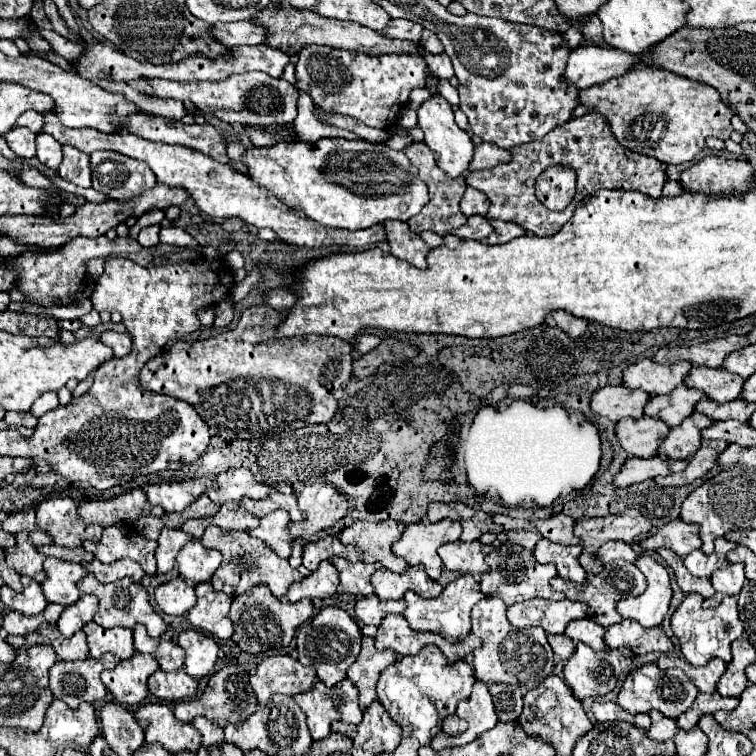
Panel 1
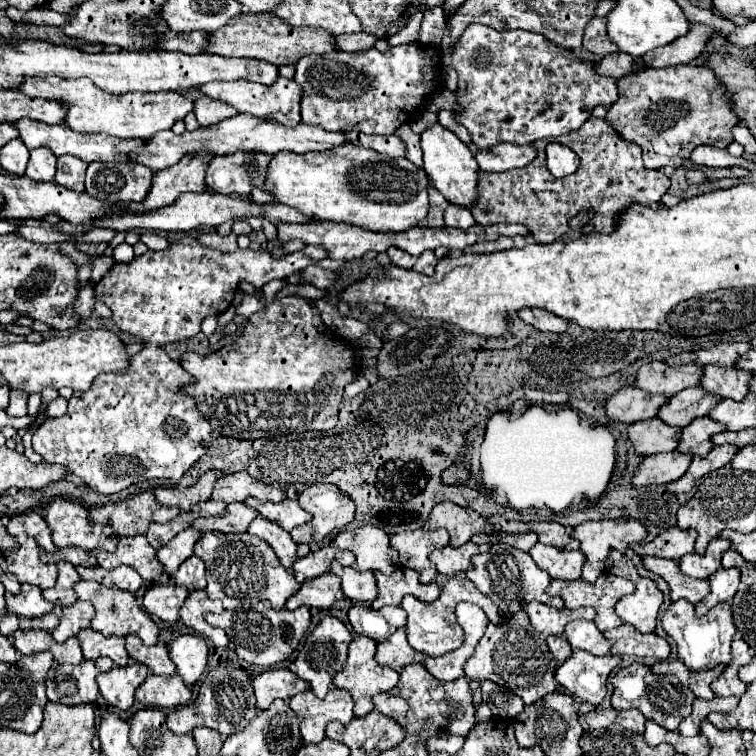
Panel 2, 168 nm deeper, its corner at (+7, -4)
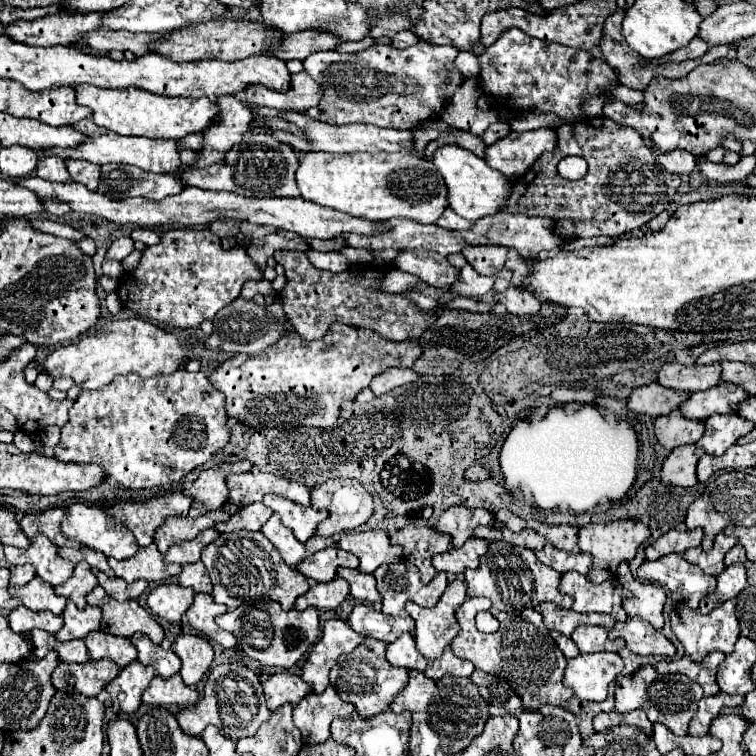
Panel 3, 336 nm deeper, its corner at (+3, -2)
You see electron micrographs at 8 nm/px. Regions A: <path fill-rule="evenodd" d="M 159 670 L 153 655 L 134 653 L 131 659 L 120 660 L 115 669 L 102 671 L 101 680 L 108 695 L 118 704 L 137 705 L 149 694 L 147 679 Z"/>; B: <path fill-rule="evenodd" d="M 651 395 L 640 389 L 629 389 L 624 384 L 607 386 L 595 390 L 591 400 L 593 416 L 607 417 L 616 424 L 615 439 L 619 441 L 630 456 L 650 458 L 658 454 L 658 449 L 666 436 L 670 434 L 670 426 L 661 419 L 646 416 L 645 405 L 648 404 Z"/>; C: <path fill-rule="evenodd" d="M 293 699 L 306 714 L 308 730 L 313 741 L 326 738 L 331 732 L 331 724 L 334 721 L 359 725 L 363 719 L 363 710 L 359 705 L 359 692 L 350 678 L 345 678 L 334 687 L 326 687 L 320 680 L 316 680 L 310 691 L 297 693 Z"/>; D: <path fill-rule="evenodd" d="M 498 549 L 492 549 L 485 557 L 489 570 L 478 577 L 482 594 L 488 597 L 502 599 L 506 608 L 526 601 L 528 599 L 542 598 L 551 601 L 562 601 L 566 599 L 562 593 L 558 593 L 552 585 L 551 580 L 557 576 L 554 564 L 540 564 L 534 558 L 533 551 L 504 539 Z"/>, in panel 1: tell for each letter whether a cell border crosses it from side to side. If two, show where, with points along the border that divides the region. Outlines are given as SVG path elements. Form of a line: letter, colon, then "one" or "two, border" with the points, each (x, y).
A: one
B: two, border (645, 414), (639, 418), (621, 418), (616, 424)
C: one
D: one

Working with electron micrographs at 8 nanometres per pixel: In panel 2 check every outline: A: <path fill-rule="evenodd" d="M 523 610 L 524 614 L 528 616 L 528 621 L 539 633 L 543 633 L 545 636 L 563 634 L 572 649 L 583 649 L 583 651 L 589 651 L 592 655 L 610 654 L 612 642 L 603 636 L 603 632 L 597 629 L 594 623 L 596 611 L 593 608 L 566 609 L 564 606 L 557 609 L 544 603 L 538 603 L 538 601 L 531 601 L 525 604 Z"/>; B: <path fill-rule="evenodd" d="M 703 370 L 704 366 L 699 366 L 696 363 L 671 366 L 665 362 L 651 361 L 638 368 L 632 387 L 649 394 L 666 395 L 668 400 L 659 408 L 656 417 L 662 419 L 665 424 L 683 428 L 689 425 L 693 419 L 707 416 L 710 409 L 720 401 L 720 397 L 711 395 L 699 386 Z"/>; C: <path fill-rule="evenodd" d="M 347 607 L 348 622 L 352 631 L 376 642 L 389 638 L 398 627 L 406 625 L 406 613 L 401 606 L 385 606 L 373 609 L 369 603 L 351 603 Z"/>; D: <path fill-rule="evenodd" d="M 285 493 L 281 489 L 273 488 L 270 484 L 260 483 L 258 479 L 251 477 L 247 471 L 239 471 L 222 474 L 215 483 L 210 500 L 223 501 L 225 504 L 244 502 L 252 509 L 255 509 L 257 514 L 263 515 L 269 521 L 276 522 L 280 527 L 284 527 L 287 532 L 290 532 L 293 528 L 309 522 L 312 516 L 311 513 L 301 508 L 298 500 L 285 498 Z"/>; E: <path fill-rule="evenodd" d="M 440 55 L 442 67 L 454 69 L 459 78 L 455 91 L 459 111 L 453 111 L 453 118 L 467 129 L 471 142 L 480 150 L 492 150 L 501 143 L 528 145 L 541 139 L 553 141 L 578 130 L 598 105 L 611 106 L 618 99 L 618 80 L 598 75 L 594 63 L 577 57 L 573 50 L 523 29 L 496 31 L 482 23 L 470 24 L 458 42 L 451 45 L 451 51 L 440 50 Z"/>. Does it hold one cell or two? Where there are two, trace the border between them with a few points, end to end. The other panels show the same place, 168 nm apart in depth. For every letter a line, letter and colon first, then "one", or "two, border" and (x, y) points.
A: two, border (593, 620), (571, 620), (563, 628), (563, 633)
B: two, border (698, 386), (683, 388), (668, 398)
C: one
D: two, border (284, 499), (261, 502), (254, 497), (248, 497), (243, 501)
E: one

